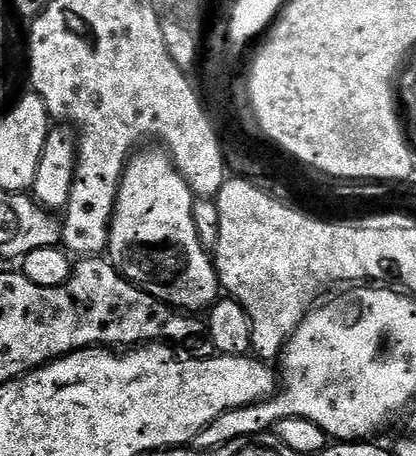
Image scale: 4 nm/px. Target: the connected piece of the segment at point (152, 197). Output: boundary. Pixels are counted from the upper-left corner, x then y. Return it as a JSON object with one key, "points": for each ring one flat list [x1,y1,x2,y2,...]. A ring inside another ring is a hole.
{"points":[[143,148,132,154,131,161,123,170,107,241,109,261,132,284,144,290,146,294,153,295,157,300,169,303,176,310,206,311,215,305,220,297,221,287,212,255,197,236,197,224,193,224,196,195,192,194,191,185,184,180,174,161,162,149,147,149]]}

